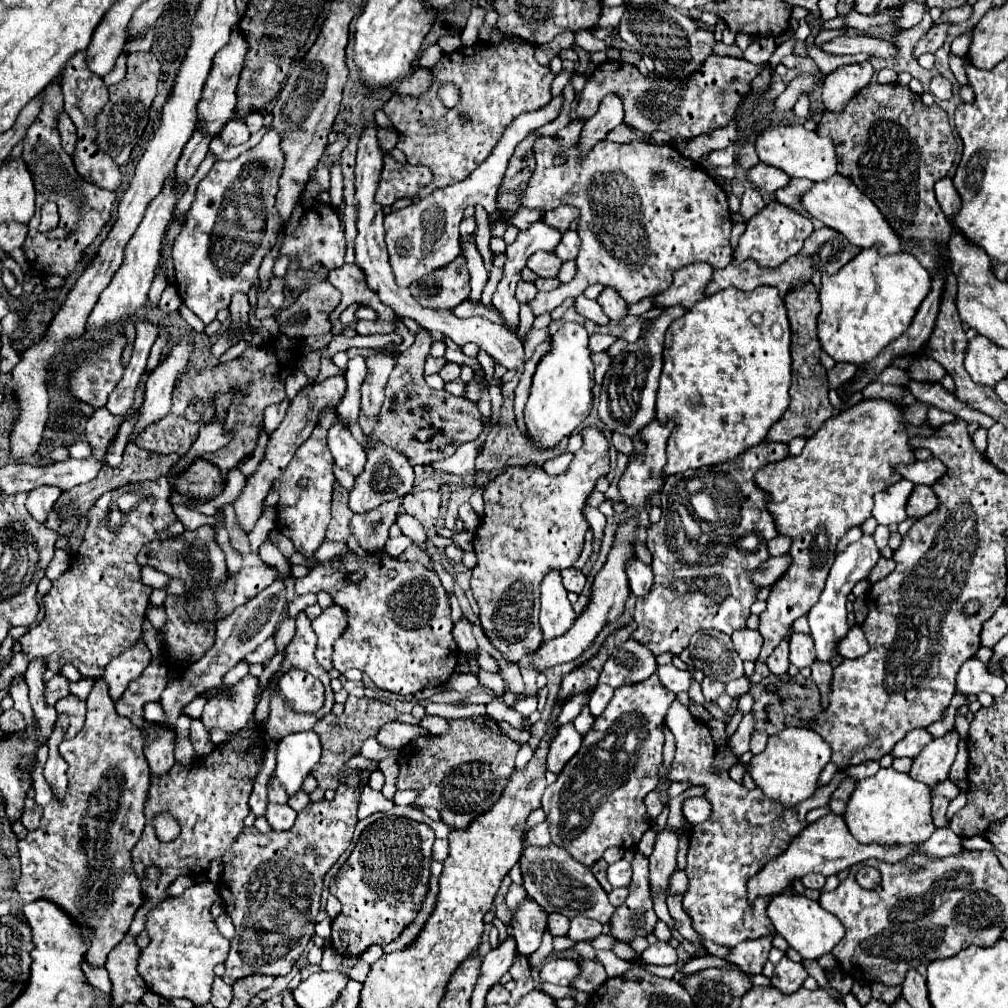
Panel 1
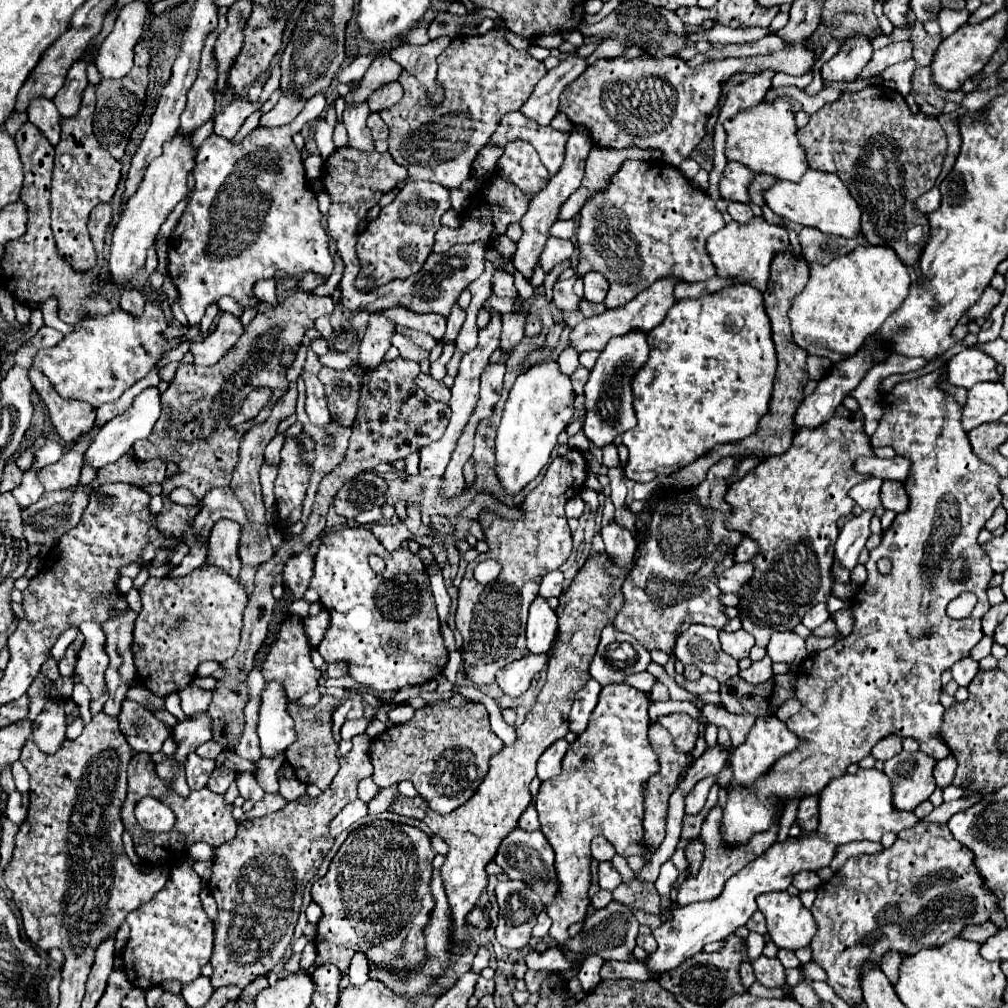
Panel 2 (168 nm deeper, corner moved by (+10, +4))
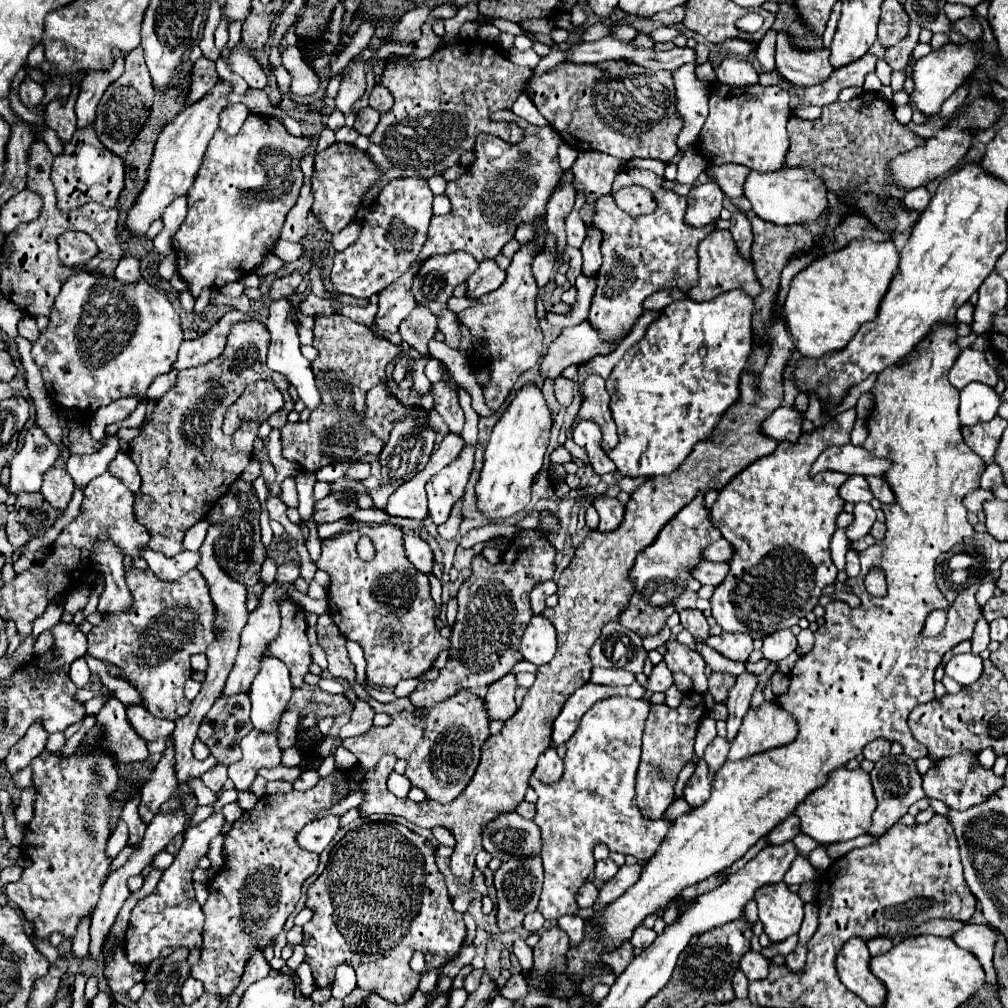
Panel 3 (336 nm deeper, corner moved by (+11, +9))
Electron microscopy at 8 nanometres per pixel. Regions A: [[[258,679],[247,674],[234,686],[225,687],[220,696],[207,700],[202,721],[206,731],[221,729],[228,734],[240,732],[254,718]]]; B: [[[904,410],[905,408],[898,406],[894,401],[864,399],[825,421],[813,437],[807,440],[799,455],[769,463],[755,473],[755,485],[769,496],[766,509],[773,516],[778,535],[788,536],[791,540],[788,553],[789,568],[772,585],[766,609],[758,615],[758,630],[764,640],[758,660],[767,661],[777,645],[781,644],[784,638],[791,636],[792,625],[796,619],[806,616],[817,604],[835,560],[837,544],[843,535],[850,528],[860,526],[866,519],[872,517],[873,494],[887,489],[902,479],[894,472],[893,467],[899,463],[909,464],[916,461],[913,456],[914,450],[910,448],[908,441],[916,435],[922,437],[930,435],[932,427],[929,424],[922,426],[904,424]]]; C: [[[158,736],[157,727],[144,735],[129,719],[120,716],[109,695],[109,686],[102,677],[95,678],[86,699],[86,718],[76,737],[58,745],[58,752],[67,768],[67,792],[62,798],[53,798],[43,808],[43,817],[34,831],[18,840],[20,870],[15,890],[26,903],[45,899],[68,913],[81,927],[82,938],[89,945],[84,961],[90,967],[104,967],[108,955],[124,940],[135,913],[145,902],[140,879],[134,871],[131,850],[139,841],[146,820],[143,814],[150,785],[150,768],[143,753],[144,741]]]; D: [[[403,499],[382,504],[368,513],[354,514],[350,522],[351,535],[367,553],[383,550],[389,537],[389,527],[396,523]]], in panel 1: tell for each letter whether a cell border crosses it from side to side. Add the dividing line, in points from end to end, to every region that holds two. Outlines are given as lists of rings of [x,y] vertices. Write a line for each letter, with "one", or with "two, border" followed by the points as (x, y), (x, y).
A: one
B: one
C: one
D: one

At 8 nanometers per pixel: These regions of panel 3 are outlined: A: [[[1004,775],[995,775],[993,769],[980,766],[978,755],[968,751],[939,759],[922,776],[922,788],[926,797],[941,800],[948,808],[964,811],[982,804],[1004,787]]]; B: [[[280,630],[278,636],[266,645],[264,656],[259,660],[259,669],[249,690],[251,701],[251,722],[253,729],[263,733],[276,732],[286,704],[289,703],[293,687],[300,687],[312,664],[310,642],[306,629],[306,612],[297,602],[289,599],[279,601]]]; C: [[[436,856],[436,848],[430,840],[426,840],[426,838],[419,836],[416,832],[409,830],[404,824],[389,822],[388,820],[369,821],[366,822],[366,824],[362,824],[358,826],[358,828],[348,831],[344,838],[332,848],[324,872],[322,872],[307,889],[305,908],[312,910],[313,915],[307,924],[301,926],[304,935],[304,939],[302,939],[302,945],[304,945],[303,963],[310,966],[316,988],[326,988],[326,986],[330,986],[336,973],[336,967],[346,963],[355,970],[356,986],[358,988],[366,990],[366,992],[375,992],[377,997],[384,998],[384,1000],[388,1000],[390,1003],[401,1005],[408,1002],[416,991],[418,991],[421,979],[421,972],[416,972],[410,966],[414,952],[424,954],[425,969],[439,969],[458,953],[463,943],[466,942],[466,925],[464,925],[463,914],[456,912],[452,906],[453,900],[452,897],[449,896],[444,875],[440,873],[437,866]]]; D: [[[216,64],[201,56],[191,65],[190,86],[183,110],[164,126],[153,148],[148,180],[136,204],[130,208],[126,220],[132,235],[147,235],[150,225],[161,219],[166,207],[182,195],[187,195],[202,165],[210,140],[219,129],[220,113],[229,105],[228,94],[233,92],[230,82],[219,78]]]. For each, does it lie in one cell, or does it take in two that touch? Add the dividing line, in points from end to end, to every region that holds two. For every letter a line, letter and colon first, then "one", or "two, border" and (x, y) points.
A: one
B: two, border (265, 655), (277, 657), (287, 667), (289, 680), (293, 686)
C: one
D: two, border (219, 78), (200, 99), (183, 107)

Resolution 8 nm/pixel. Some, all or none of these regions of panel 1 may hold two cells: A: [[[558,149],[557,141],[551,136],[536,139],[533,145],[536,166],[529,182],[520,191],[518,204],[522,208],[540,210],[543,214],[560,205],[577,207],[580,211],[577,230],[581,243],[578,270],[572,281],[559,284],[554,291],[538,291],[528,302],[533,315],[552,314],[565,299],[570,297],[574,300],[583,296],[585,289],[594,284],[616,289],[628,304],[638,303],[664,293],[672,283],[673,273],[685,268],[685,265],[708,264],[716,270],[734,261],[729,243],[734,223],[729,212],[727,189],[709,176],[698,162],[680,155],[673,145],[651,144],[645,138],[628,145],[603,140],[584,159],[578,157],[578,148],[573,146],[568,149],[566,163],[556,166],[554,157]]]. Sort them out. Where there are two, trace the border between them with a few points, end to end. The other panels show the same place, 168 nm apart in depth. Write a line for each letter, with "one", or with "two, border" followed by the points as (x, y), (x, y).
A: one

